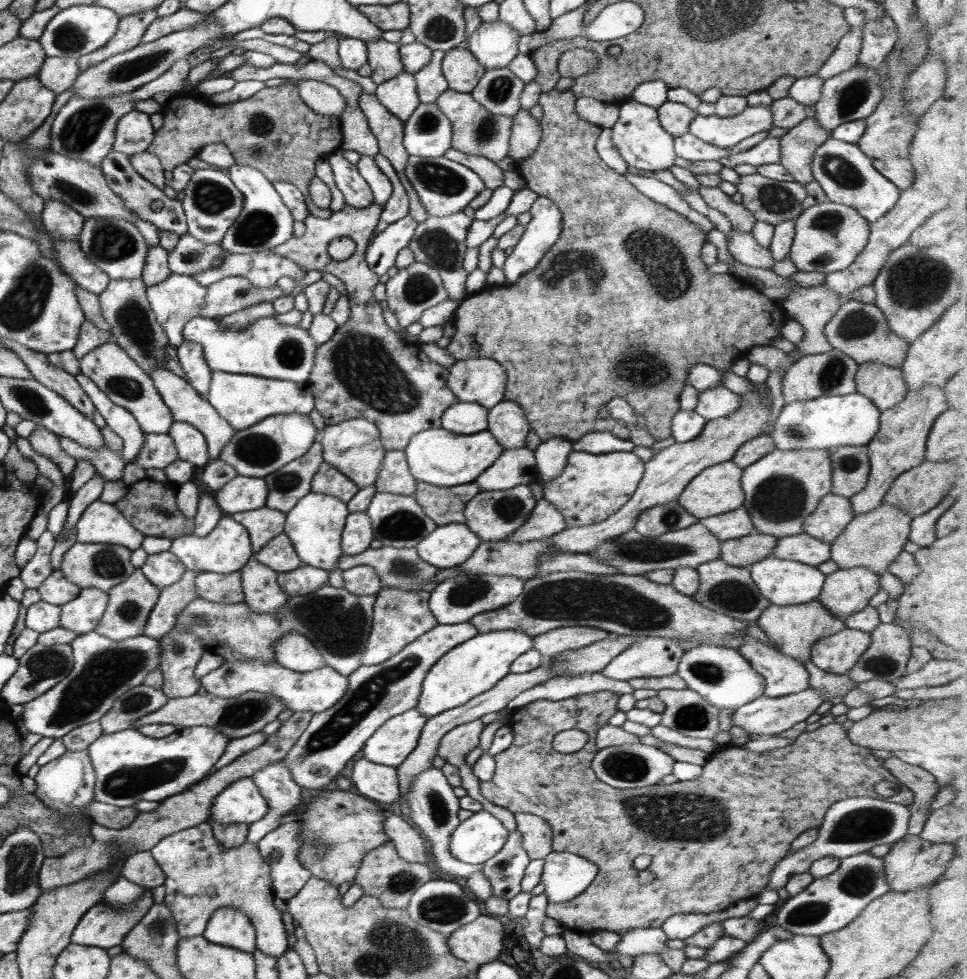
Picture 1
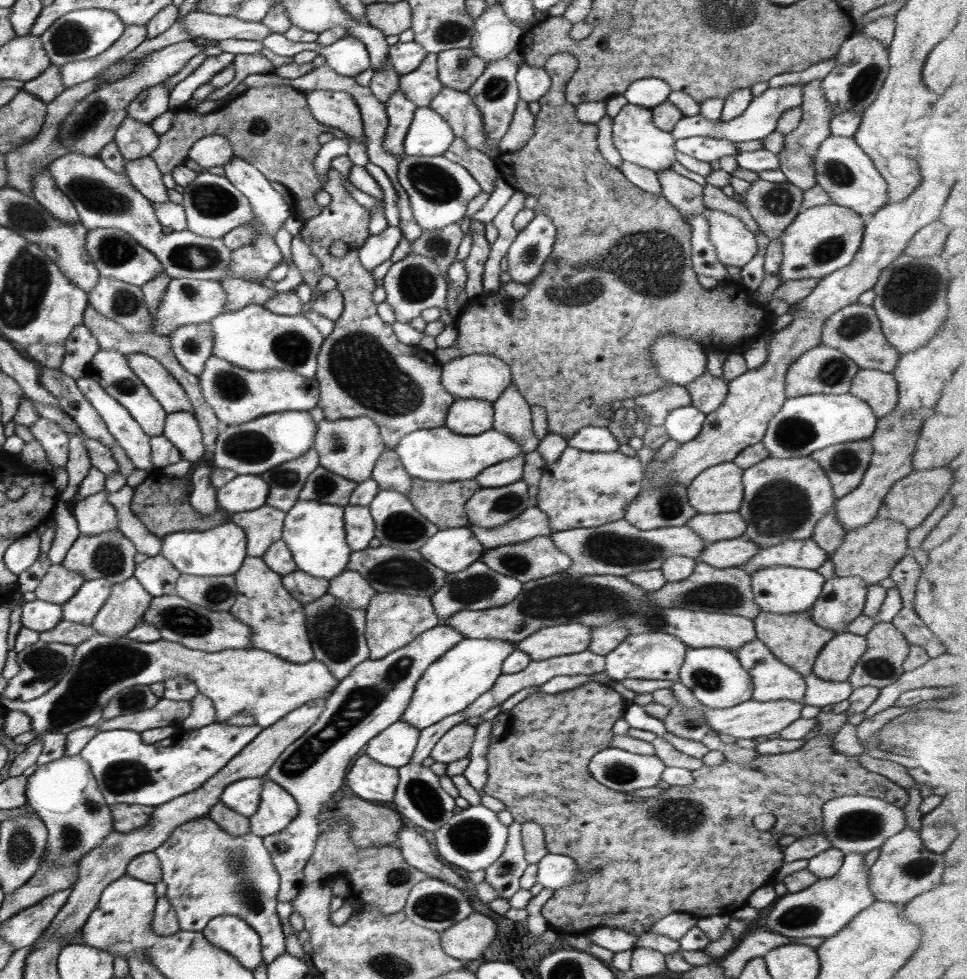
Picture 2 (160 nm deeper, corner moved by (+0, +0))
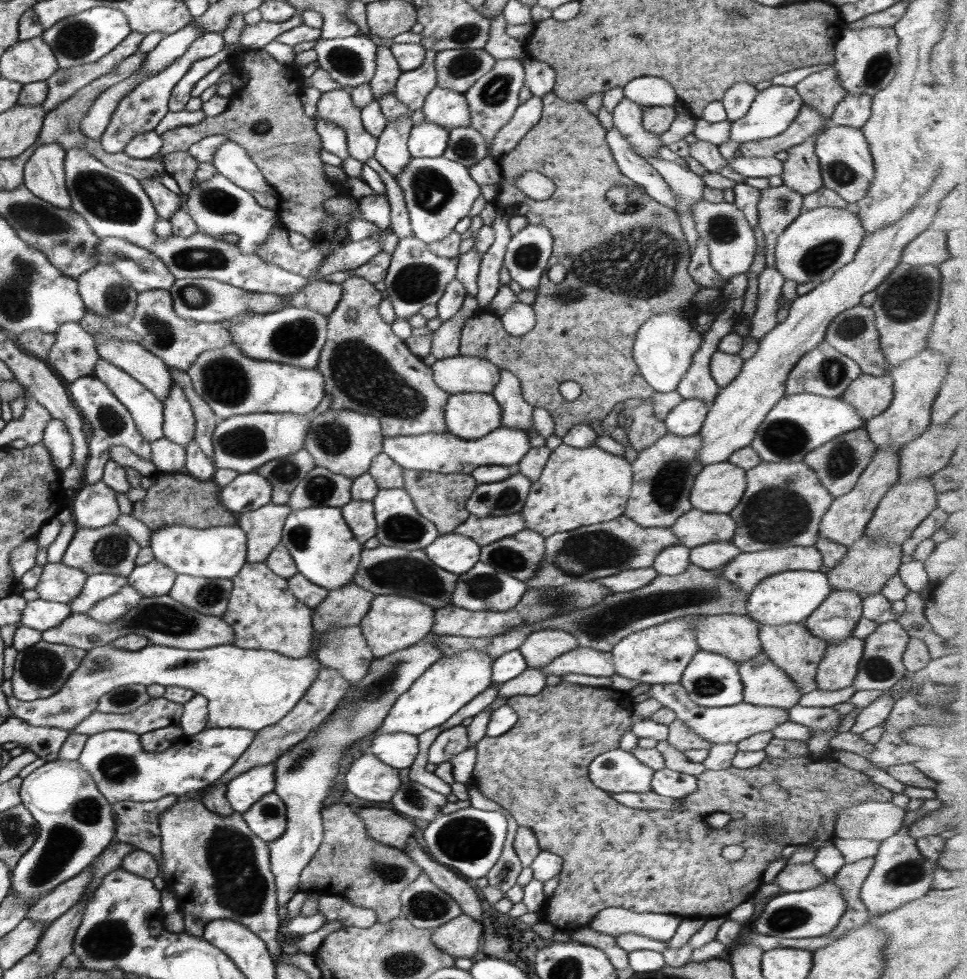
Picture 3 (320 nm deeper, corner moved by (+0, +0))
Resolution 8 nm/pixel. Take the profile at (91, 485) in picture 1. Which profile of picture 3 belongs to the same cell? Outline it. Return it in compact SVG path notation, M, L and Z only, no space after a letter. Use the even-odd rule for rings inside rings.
M88 375L80 377L68 386L71 402L79 409L81 416L91 424L93 435L89 439L89 455L83 466L83 482L86 485L97 483L103 477L106 461L110 460L111 446L125 446L144 460L151 459L151 443L138 432L128 409L122 405L101 380Z

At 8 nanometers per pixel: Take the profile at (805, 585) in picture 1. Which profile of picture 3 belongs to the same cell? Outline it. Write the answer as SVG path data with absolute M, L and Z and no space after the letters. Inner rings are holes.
M788 570L763 578L747 598L747 615L759 624L778 626L802 623L830 594L826 573L821 571Z

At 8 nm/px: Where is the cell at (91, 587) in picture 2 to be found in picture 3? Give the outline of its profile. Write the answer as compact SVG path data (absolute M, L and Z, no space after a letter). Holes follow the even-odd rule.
M115 574L87 575L84 588L75 600L69 602L74 614L87 614L87 612L102 599L116 594L127 580Z

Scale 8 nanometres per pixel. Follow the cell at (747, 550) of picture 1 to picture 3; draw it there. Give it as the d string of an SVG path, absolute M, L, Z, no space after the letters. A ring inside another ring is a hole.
M731 541L712 542L692 547L689 557L692 565L706 570L720 569L742 553Z

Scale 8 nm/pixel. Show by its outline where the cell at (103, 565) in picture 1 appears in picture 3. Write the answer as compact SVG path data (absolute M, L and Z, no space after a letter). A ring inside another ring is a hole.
M116 523L104 528L82 528L78 526L76 534L72 536L61 563L72 568L79 568L87 575L115 574L125 579L134 570L135 560L140 552L139 544L126 530L122 530Z

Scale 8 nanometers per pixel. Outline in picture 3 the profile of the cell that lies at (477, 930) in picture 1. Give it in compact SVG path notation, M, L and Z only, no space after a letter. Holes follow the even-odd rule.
M462 913L450 922L431 929L431 940L450 956L472 958L478 950L482 950L483 932L481 922Z

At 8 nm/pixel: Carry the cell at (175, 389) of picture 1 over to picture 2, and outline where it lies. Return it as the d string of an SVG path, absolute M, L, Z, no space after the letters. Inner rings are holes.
M130 353L125 357L134 374L167 413L188 411L193 414L188 395L161 362L142 353Z

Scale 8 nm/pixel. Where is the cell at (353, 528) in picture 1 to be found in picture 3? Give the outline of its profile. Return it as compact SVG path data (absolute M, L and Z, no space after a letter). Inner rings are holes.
M352 499L341 511L350 532L361 545L375 537L377 522L372 501Z

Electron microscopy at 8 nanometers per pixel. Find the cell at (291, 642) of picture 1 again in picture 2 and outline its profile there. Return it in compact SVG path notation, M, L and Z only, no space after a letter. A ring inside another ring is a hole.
M248 555L233 575L238 594L229 613L253 630L251 645L294 664L314 659L303 604L284 588L282 576L270 570L261 557Z

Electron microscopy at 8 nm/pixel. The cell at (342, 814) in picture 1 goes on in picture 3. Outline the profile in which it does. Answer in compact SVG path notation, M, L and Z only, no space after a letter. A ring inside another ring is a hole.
M362 808L358 816L364 821L366 832L371 839L401 851L407 846L408 838L412 836L415 829L412 820L386 808Z

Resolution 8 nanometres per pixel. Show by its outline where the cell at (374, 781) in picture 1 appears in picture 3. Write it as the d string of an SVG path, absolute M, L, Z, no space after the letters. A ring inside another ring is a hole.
M370 752L354 760L346 786L354 796L371 802L389 802L402 786L399 770L383 764Z

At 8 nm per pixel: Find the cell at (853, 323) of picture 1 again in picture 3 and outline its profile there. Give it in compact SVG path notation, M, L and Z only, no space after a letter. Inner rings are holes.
M858 304L838 314L830 322L824 341L838 350L838 352L849 356L856 364L859 364L863 373L872 376L882 376L885 374L887 362L879 343L879 333L875 326L875 315L871 307Z

